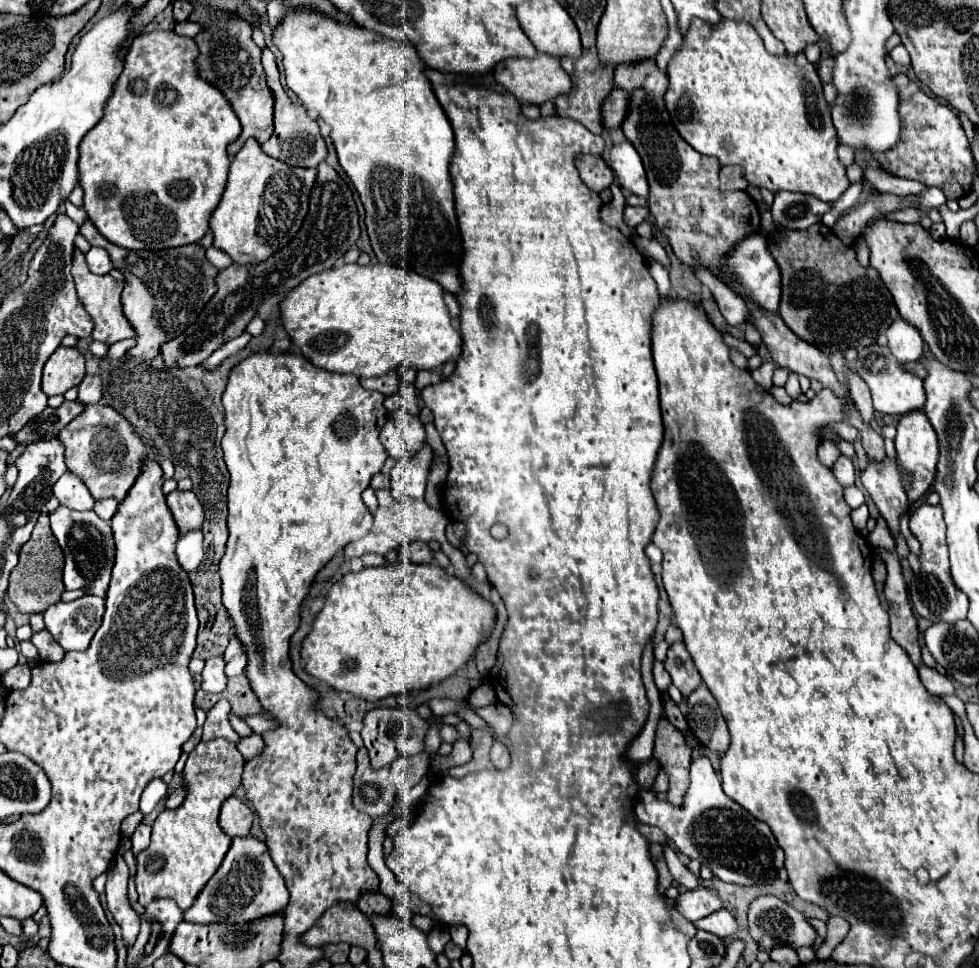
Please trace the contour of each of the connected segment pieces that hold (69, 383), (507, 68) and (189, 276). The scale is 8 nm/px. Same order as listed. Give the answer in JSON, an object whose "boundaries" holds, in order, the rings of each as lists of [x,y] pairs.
{"boundaries":[[[[58,347],[44,365],[42,391],[46,395],[64,395],[84,379],[84,355],[74,347]]],[[[538,53],[534,59],[506,59],[494,67],[494,79],[508,91],[512,93],[520,103],[532,103],[532,105],[542,105],[544,101],[554,101],[558,95],[564,95],[570,91],[572,81],[568,73],[560,67],[560,61],[556,57]]],[[[90,221],[80,227],[80,233],[92,245],[106,249],[114,267],[124,275],[124,315],[136,329],[138,341],[138,345],[128,351],[130,357],[140,357],[144,361],[154,359],[160,345],[178,337],[186,327],[190,327],[216,293],[218,269],[206,259],[206,249],[198,243],[162,251],[130,251],[104,239]]]]}

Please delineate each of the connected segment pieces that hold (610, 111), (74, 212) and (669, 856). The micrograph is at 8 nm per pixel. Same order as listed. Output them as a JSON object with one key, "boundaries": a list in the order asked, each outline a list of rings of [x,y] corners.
{"boundaries":[[[[614,89],[608,95],[608,99],[602,105],[602,121],[606,129],[622,125],[628,113],[628,103],[630,103],[630,95],[624,89]]],[[[68,199],[64,201],[64,205],[67,216],[75,221],[79,227],[88,219],[84,209],[76,207]]],[[[662,843],[662,847],[664,847],[664,859],[666,859],[666,865],[668,865],[668,871],[672,873],[672,877],[674,877],[680,885],[684,885],[686,889],[694,889],[696,879],[694,879],[694,875],[680,863],[676,851],[674,851],[672,847],[668,847],[668,843]]]]}

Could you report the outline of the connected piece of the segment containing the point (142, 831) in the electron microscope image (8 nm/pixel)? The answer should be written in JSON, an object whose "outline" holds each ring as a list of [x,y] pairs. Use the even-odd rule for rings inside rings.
{"outline":[[[140,825],[136,831],[134,831],[134,835],[130,837],[130,841],[132,841],[132,853],[134,853],[134,857],[138,855],[138,853],[142,853],[146,847],[148,847],[148,841],[150,841],[150,825]]]}

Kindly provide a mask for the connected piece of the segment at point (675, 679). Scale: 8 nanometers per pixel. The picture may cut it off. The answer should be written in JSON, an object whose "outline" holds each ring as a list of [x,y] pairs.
{"outline":[[[676,641],[670,645],[664,667],[670,673],[672,683],[680,689],[680,693],[684,697],[688,697],[702,683],[702,677],[700,677],[698,669],[694,667],[694,661],[682,641]]]}

